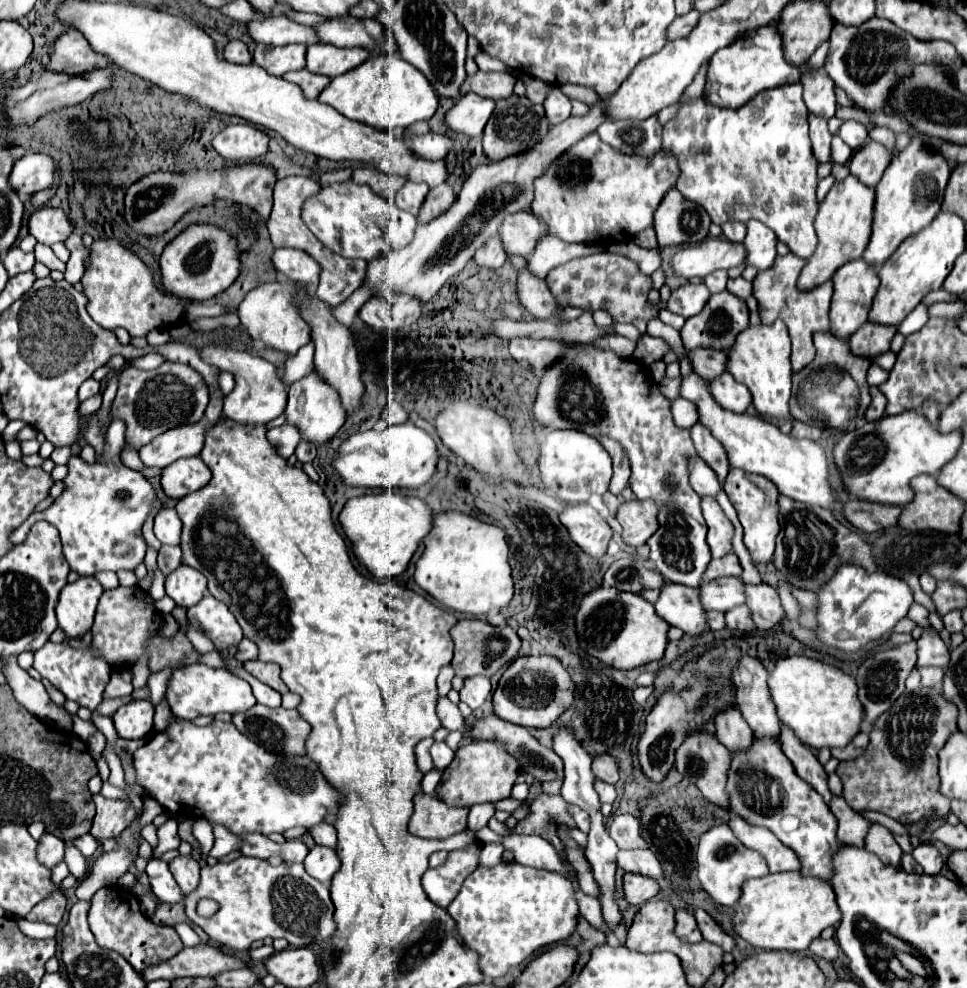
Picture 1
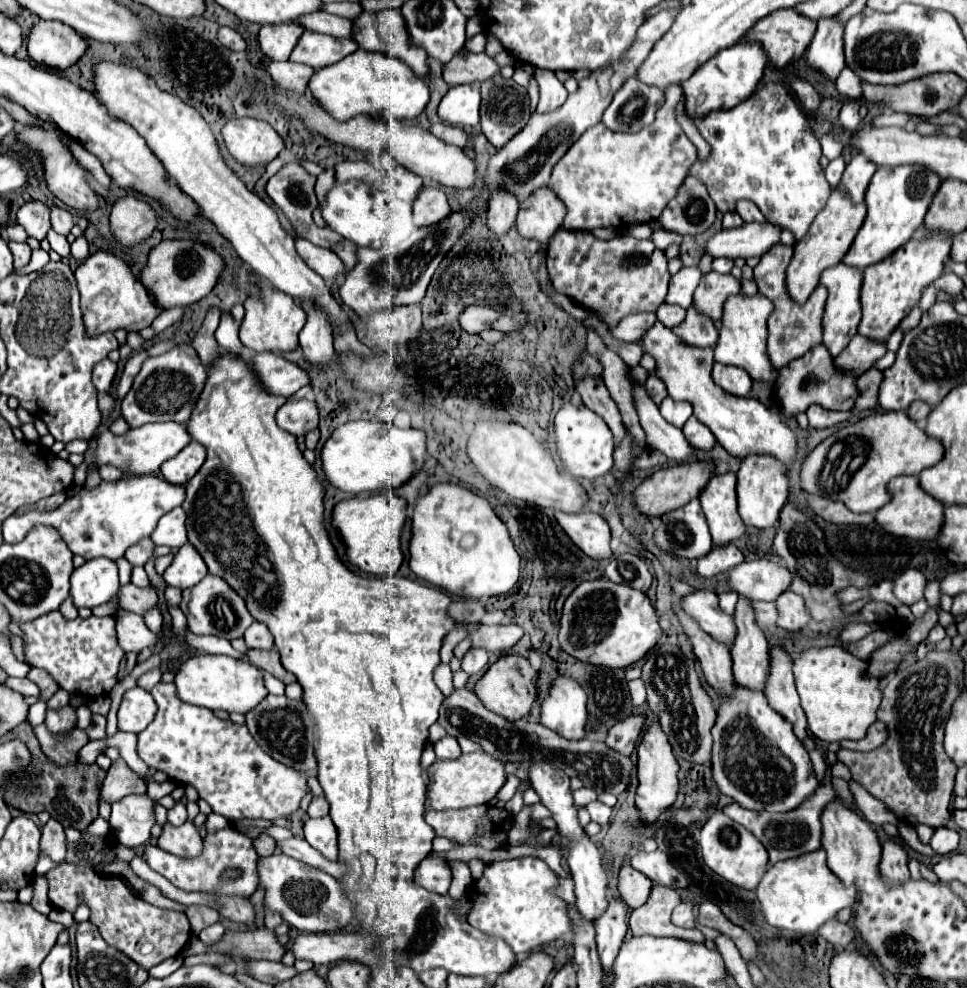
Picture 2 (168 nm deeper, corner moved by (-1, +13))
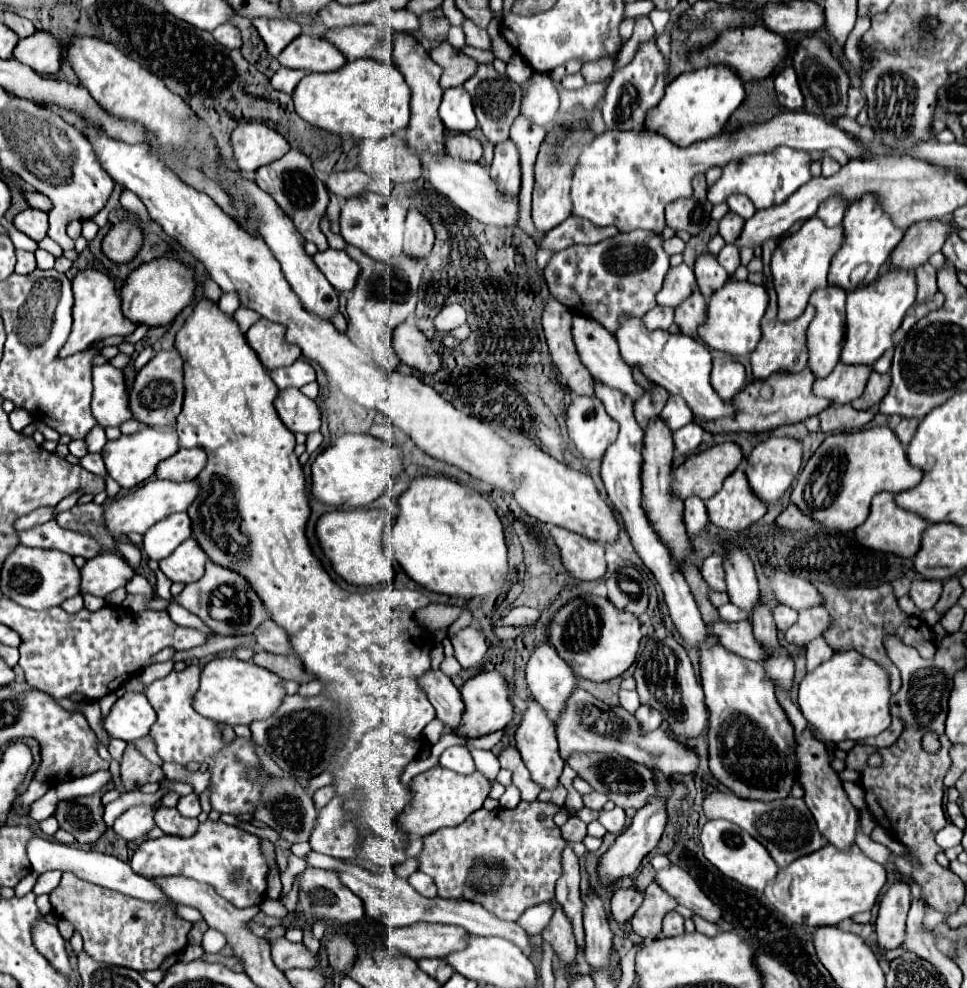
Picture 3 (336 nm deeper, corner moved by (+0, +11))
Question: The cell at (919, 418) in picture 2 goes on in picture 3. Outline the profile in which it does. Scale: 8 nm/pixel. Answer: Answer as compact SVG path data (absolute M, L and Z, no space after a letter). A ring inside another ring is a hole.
M902 419L902 421L900 421L900 425L894 429L896 437L900 439L900 443L902 443L904 447L906 447L906 445L910 443L910 439L914 437L916 427L918 427L918 421L916 421L916 419Z

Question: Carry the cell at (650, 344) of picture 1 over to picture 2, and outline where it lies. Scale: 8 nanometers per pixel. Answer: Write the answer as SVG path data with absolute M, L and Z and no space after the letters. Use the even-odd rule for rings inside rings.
M693 307L687 309L687 317L671 331L679 337L681 343L689 347L699 347L699 349L707 349L707 347L713 349L719 337L715 323L709 321L709 317L703 317L701 313L697 313Z

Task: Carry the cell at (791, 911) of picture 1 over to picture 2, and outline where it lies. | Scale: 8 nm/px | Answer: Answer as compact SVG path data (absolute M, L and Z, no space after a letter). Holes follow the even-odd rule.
M825 849L805 853L801 857L777 861L769 865L765 875L761 877L759 885L755 887L755 897L761 905L761 913L765 923L787 929L801 935L817 933L817 929L835 917L835 913L843 907L853 907L857 901L857 889L845 887L833 871L827 867Z

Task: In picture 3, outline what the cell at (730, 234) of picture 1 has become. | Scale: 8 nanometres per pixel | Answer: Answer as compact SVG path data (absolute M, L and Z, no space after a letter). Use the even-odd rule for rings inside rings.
M728 213L722 221L720 221L720 235L724 237L726 243L734 243L740 237L740 231L744 227L744 219L740 219L740 215L736 213Z

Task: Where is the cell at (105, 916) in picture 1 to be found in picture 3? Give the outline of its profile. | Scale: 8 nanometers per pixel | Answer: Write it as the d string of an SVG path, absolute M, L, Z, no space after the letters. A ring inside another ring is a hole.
M64 873L60 885L50 893L50 903L58 917L70 921L84 939L84 951L102 963L128 967L134 971L156 969L164 957L178 953L186 945L190 921L178 919L172 903L144 903L130 895L80 881L72 873Z

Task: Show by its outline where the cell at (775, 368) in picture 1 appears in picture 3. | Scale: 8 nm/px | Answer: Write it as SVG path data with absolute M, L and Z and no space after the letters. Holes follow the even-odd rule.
M728 277L728 283L720 291L712 293L706 307L706 321L698 327L698 337L716 351L724 351L734 357L746 357L756 349L760 341L760 319L768 307L768 291L764 285L738 281Z

